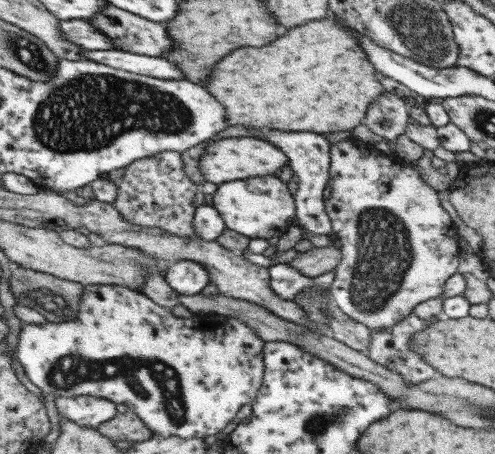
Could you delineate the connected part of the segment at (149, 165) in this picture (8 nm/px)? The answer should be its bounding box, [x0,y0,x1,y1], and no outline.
[112,150,200,238]

